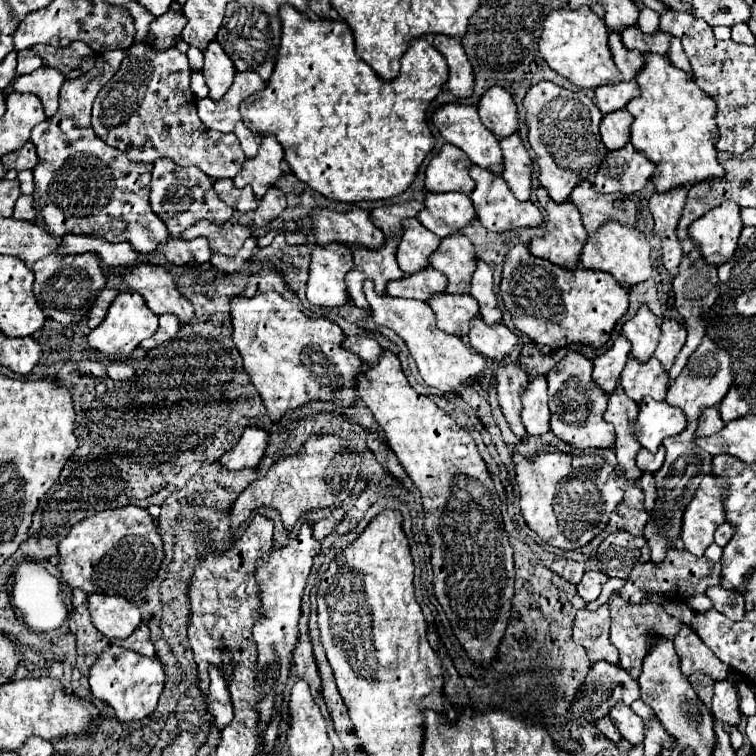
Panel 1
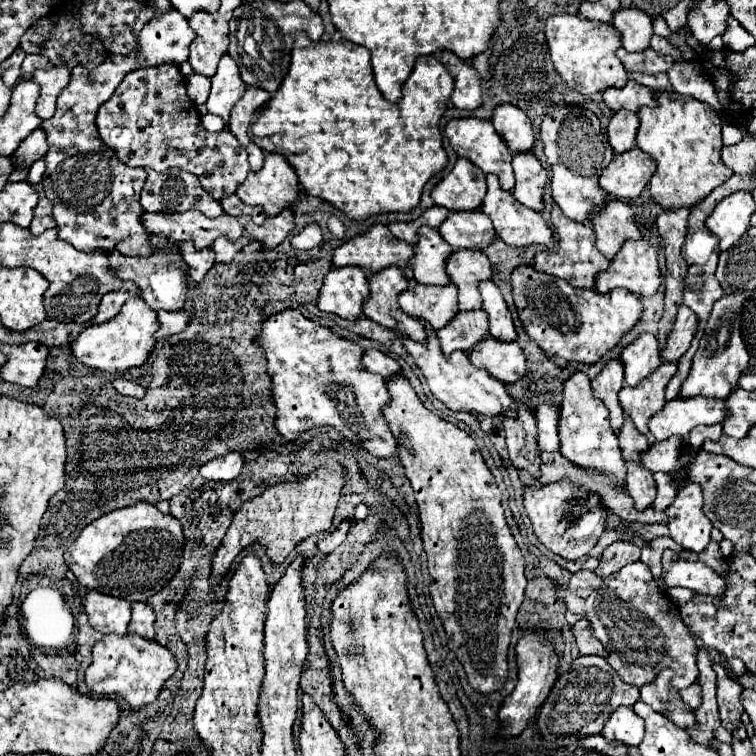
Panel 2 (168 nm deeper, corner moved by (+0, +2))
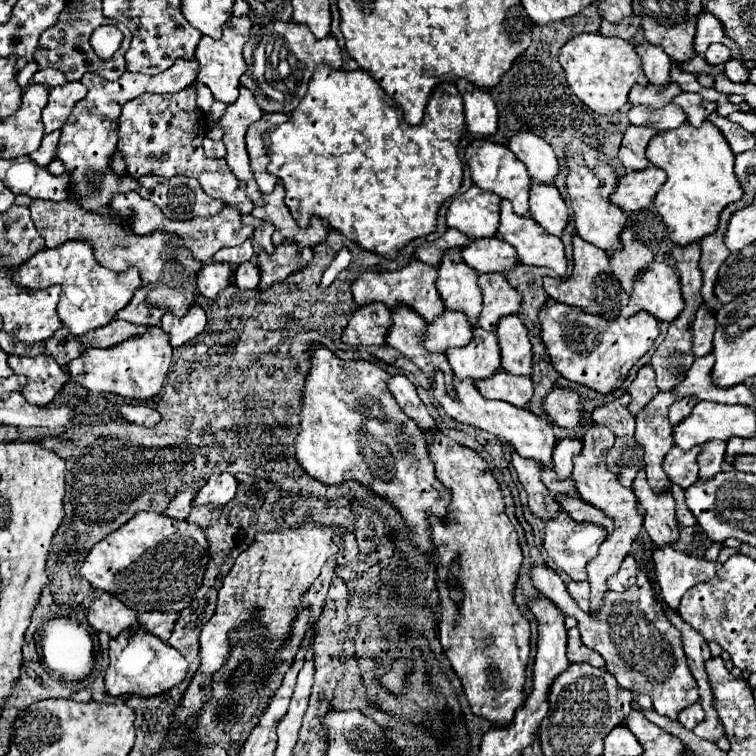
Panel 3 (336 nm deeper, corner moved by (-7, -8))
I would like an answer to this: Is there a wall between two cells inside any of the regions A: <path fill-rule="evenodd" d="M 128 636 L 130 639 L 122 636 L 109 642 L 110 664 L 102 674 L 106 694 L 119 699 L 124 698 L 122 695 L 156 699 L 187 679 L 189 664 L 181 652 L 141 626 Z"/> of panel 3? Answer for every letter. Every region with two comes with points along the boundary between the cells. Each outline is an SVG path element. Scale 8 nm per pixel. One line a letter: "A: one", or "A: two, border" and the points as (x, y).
A: one

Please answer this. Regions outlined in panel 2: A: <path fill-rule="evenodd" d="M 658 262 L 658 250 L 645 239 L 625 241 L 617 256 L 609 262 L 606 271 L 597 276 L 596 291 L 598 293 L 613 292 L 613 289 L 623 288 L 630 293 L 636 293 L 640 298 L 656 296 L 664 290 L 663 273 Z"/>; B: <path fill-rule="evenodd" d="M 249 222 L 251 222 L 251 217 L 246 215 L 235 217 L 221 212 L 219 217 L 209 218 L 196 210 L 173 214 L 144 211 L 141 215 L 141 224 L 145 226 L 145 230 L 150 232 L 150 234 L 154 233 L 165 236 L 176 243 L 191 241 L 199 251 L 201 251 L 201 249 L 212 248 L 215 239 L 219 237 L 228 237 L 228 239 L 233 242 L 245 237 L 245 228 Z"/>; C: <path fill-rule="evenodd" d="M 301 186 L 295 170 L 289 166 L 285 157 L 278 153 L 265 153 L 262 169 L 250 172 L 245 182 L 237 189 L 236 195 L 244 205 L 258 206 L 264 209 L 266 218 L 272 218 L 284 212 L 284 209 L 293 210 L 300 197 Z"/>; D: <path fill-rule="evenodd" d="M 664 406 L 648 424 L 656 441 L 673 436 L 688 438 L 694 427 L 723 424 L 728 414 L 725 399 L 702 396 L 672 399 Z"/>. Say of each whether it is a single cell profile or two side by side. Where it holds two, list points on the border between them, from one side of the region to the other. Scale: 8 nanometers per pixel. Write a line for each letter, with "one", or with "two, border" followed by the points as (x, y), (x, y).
A: one
B: one
C: one
D: one

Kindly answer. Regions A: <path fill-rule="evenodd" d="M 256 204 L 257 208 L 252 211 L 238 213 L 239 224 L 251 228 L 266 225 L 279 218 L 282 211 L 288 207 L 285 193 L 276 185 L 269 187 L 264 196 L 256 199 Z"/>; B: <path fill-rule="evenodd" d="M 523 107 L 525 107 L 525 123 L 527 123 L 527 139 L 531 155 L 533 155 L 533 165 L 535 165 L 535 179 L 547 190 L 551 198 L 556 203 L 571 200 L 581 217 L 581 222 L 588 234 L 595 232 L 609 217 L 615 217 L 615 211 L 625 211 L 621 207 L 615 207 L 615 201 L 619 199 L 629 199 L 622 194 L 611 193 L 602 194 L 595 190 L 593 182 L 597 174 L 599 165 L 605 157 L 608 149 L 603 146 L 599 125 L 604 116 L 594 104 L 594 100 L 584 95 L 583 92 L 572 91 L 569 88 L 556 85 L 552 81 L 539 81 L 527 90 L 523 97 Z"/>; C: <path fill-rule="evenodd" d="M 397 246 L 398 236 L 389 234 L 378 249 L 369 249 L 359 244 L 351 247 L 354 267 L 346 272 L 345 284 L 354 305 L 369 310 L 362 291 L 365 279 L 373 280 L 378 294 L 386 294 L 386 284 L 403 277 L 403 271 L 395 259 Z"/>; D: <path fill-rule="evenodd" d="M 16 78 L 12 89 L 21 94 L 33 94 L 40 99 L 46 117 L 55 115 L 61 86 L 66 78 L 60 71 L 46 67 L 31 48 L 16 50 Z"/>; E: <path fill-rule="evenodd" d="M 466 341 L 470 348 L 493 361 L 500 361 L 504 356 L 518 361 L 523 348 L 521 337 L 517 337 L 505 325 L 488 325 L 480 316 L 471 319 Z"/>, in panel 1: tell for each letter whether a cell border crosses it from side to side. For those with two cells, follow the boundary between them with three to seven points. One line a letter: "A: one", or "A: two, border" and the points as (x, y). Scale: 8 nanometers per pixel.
A: one
B: two, border (592, 182), (585, 179), (581, 180), (570, 192), (570, 199)
C: one
D: two, border (43, 65), (31, 72), (16, 76)
E: one

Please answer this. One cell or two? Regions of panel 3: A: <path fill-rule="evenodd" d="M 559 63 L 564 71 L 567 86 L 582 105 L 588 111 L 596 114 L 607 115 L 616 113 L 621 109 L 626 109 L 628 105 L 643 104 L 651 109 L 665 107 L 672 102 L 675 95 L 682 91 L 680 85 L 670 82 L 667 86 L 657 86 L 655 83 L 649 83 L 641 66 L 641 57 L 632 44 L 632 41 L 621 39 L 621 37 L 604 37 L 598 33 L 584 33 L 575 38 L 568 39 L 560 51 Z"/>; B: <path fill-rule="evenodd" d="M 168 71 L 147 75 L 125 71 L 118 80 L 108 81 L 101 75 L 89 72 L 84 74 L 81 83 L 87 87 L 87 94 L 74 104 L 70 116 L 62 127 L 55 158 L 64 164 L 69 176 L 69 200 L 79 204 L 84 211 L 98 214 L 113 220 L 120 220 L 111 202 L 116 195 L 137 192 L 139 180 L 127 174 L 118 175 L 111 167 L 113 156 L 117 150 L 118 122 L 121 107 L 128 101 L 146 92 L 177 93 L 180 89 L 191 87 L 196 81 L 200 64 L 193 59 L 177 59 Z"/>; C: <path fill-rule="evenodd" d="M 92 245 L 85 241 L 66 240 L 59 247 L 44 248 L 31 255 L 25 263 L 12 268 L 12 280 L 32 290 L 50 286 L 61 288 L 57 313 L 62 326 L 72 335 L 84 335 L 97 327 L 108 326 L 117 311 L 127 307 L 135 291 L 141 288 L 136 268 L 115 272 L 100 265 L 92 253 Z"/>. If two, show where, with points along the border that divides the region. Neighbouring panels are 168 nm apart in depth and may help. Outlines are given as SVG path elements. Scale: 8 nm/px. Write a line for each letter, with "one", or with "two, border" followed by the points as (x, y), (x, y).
A: two, border (648, 84), (636, 83), (627, 94), (628, 104)
B: one
C: one

